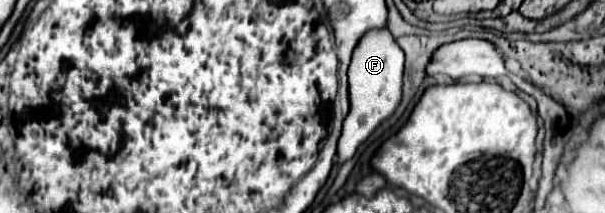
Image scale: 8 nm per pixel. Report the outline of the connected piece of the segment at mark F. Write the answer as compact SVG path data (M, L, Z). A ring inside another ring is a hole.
M388 29L368 31L360 39L348 69L350 113L344 119L344 129L338 141L338 165L350 161L356 155L358 147L378 129L378 125L396 111L402 99L402 71L404 71L404 51L398 47Z

